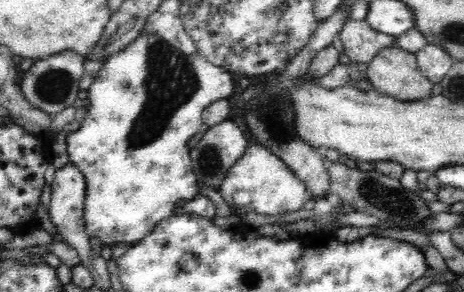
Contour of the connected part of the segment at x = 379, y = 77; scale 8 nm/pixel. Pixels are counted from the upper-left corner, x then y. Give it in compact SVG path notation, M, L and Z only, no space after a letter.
M397 43L369 61L368 80L377 93L397 101L419 101L433 95L434 83L420 72L416 55L403 51Z

